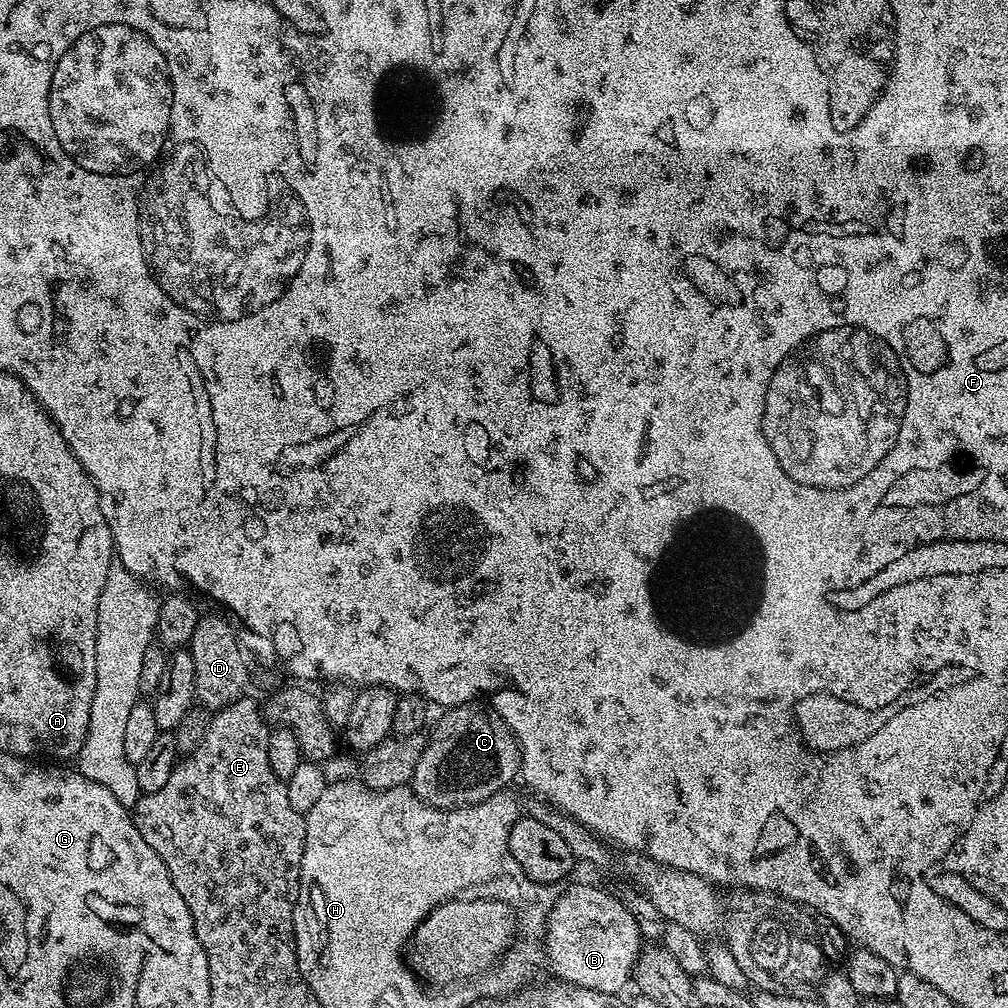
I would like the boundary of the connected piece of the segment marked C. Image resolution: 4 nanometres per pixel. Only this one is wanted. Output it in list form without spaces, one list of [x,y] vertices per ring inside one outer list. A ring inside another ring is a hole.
[[[480,706],[449,708],[443,713],[444,717],[437,722],[436,729],[434,729],[435,724],[431,729],[428,736],[428,745],[422,750],[422,758],[418,758],[418,766],[414,766],[414,774],[410,785],[411,792],[423,804],[441,810],[473,808],[475,804],[480,804],[491,796],[501,795],[507,789],[504,787],[512,779],[517,779],[520,771],[520,746],[516,742],[516,737],[501,722],[499,716],[489,714],[487,711],[484,713],[482,709],[476,707]],[[460,759],[464,759],[464,764],[468,769],[465,772],[452,773],[452,768],[459,766]]]

